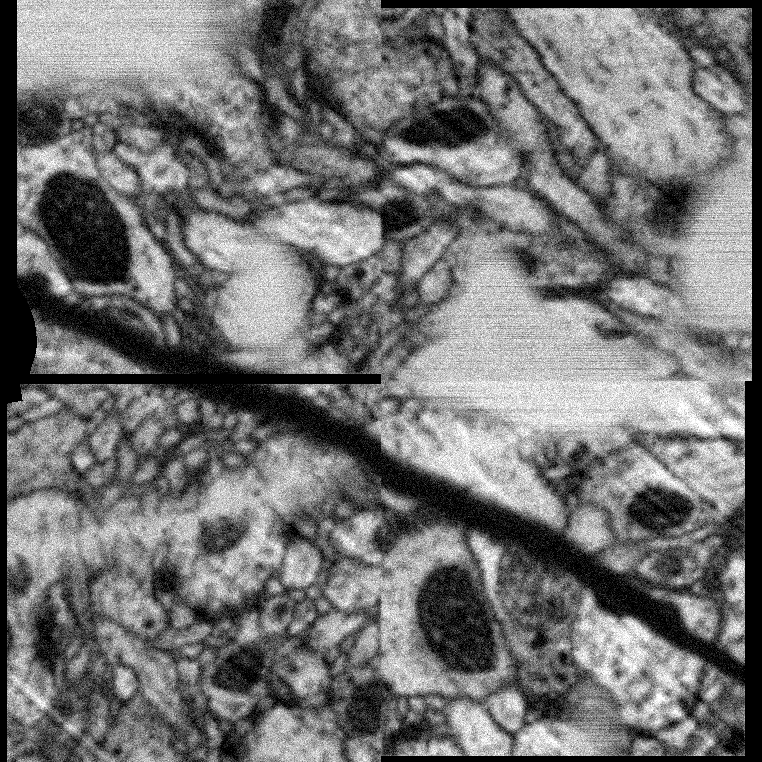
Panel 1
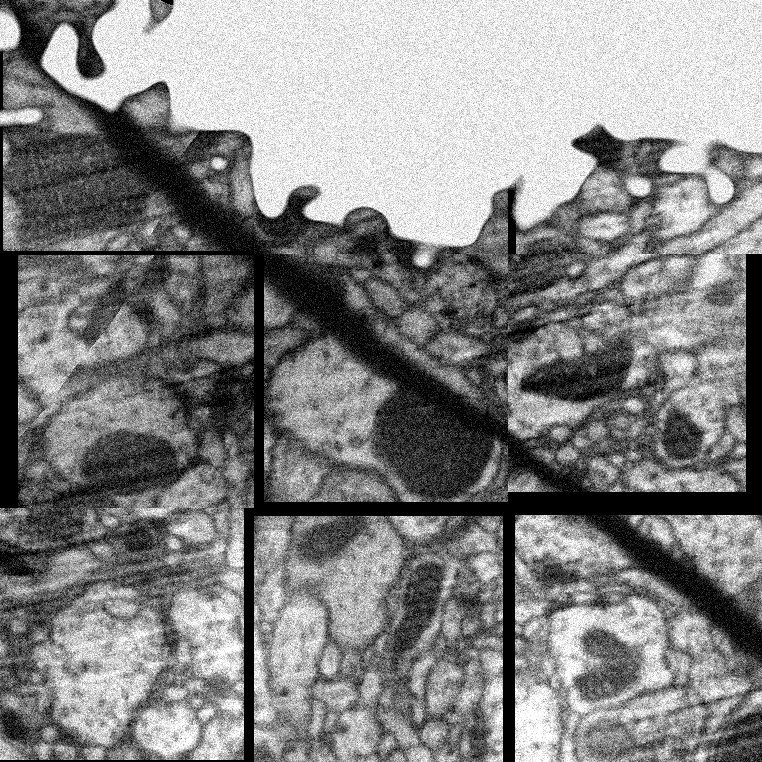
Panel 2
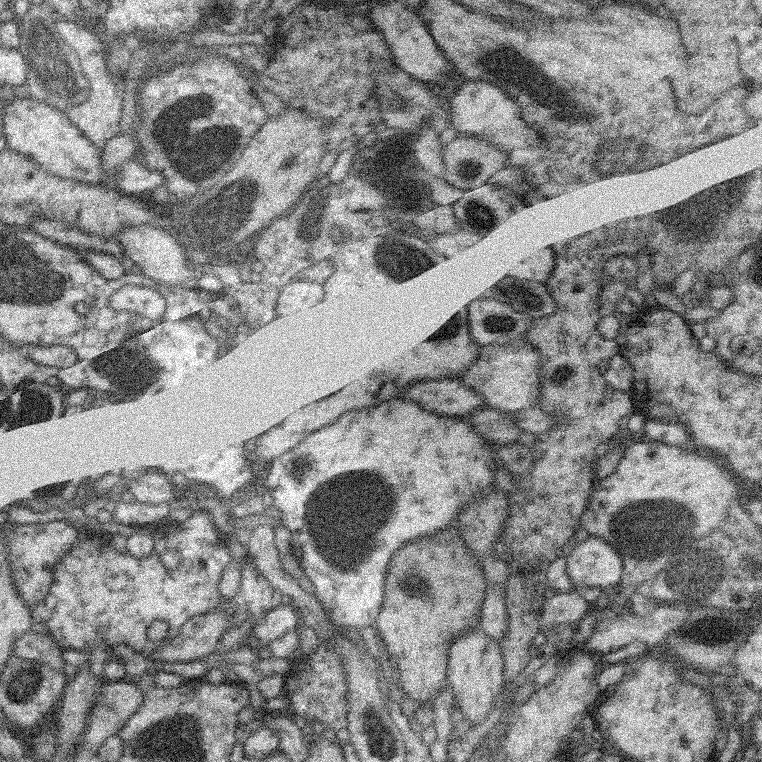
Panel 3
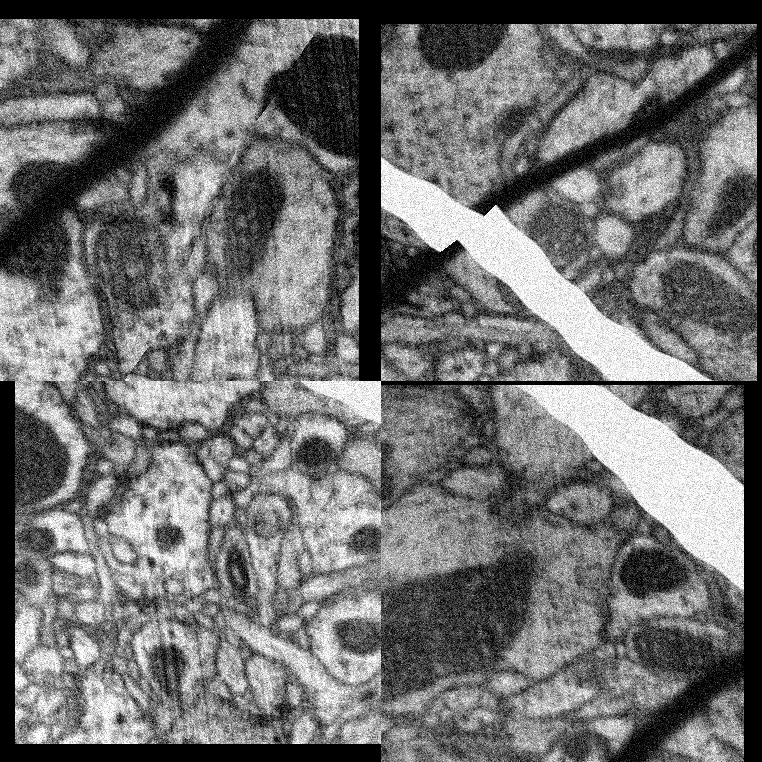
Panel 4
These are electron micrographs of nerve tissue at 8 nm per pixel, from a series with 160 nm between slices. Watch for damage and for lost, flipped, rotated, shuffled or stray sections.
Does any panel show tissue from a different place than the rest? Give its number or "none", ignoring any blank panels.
none

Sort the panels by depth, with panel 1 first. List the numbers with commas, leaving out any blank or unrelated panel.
1, 4, 2, 3

